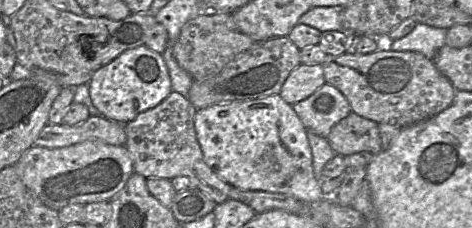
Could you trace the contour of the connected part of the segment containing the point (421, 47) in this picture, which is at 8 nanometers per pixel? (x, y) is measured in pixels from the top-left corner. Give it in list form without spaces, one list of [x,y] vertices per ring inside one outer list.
[[[417,23],[405,37],[388,40],[384,44],[393,51],[413,51],[433,60],[438,50],[445,45],[448,29]]]

